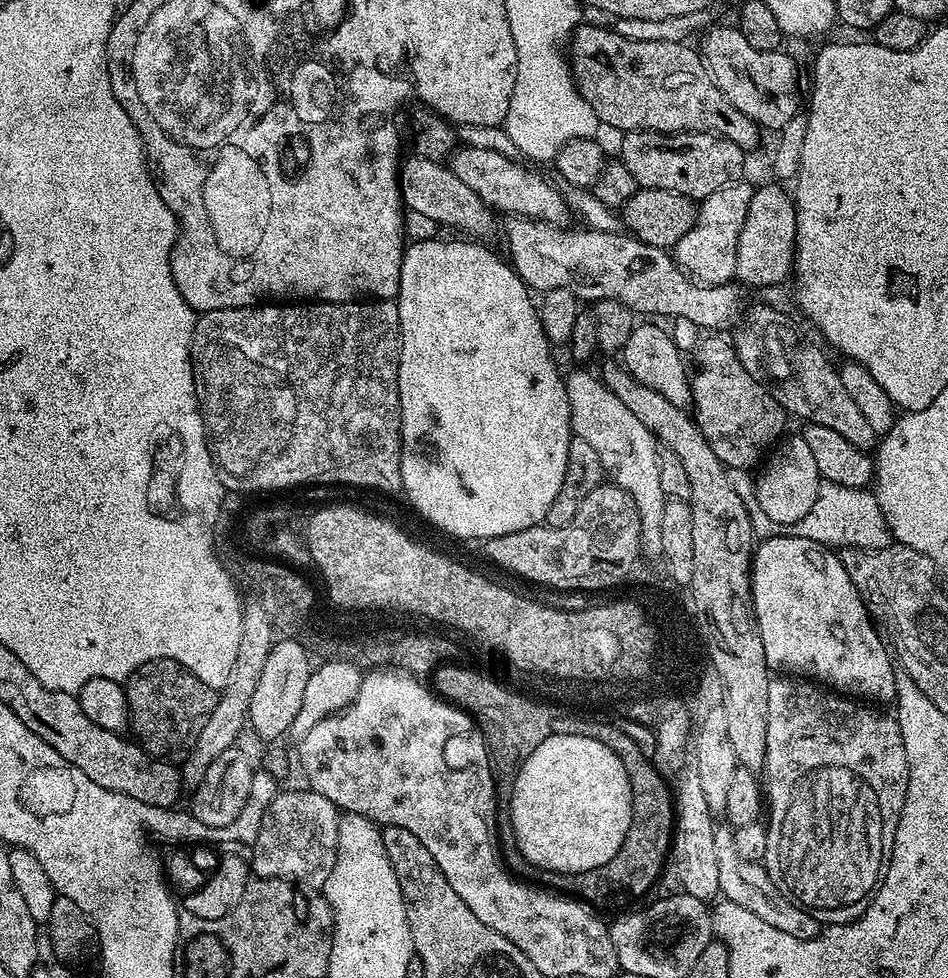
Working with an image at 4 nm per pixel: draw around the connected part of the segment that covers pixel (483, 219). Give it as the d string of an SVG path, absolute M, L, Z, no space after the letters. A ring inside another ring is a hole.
M416 154L411 156L412 158L401 161L398 170L401 201L407 209L432 218L436 224L445 229L465 228L468 232L487 230L493 213L486 207L484 200L478 198L478 194L474 194L474 190L470 190L470 186L466 186L466 182L462 182L458 174L452 172L451 167Z

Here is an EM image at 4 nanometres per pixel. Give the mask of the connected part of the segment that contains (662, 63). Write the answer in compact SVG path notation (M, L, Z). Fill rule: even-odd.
M583 23L579 28L573 31L570 37L570 43L567 45L566 52L572 55L570 58L570 71L572 74L572 82L580 97L584 99L590 106L590 110L594 110L597 121L601 125L609 124L612 128L620 128L621 133L625 132L662 132L671 134L674 132L711 132L717 136L726 136L729 140L739 144L745 150L751 150L760 140L762 135L761 129L758 127L756 121L751 120L749 116L744 116L735 106L732 101L724 95L724 91L720 89L712 75L708 73L704 66L703 59L695 47L687 48L689 45L684 42L666 42L665 40L632 40L628 36L623 36L618 30L612 32L608 28L598 28L594 24Z

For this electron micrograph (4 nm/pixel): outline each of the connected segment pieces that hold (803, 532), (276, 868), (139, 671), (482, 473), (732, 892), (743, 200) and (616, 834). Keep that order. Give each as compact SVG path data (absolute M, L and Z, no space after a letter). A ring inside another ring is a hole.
M828 480L815 485L814 491L814 506L810 506L806 518L791 524L791 535L813 540L816 544L823 544L832 550L888 547L888 523L884 521L882 510L871 491L864 488L847 488Z
M277 791L255 840L251 841L250 868L256 876L291 880L301 890L320 890L330 878L330 870L334 870L340 825L338 809L322 794L303 791Z
M151 660L149 664L135 668L132 675L127 677L126 691L128 693L130 732L133 732L131 735L149 756L157 758L168 758L171 757L171 752L181 751L180 753L183 753L192 747L198 734L202 734L210 714L214 714L218 695L217 689L206 686L206 682L202 682L202 678L195 676L189 668L184 668L177 660Z
M435 238L420 243L409 243L404 249L404 258L401 262L400 272L400 290L396 296L394 303L398 314L400 315L400 365L398 366L398 390L400 391L400 483L402 485L403 495L408 495L412 499L412 504L433 524L436 528L441 528L444 532L449 532L452 536L457 536L460 540L480 540L479 542L487 542L491 536L501 536L502 534L510 534L518 530L526 530L527 528L537 527L543 521L544 516L550 510L550 502L554 502L554 498L558 498L558 490L562 486L562 478L566 474L566 454L568 453L568 441L572 439L574 433L572 431L572 415L570 414L570 406L568 405L568 390L566 387L565 377L560 376L560 372L556 369L556 364L552 361L553 349L550 347L544 331L540 325L540 314L537 305L534 303L533 297L530 295L530 289L519 276L516 275L515 268L511 263L499 260L494 253L488 248L483 248L480 244L467 244L464 240L442 240L443 238Z
M728 826L717 827L713 831L714 854L718 858L718 886L719 895L723 899L734 902L734 906L742 906L742 910L750 910L762 918L762 922L770 922L774 930L782 930L782 934L790 934L799 940L809 940L819 936L822 925L819 920L815 920L809 912L804 912L781 894L780 888L774 886L774 882L768 876L768 871L764 869L763 863L755 864L746 862L744 858L738 858L738 850L734 850L733 829Z
M737 182L714 190L699 201L696 224L676 243L674 259L693 280L705 285L729 283L736 275L736 247L746 210L750 206L753 185Z
M551 734L525 759L510 785L517 848L532 866L546 871L590 871L618 854L630 830L631 786L624 763L602 742Z

